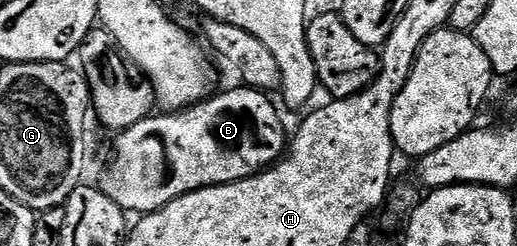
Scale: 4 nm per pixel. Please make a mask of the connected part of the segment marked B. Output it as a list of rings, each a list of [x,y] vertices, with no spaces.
[[[238,86],[228,95],[216,94],[196,103],[195,123],[187,116],[190,114],[183,113],[176,118],[167,113],[162,116],[164,119],[148,117],[122,132],[116,138],[119,140],[111,164],[97,180],[99,190],[124,213],[136,211],[136,216],[142,217],[160,211],[169,201],[190,191],[258,175],[278,163],[289,143],[288,136],[283,136],[280,108],[271,104],[270,94],[250,86]]]

